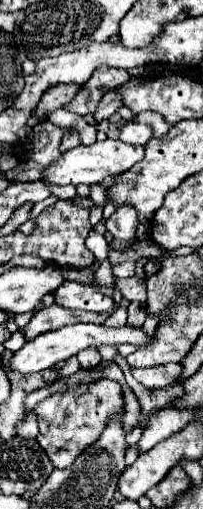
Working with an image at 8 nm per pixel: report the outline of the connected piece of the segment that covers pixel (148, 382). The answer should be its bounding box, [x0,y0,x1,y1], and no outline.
[131,363,179,389]

